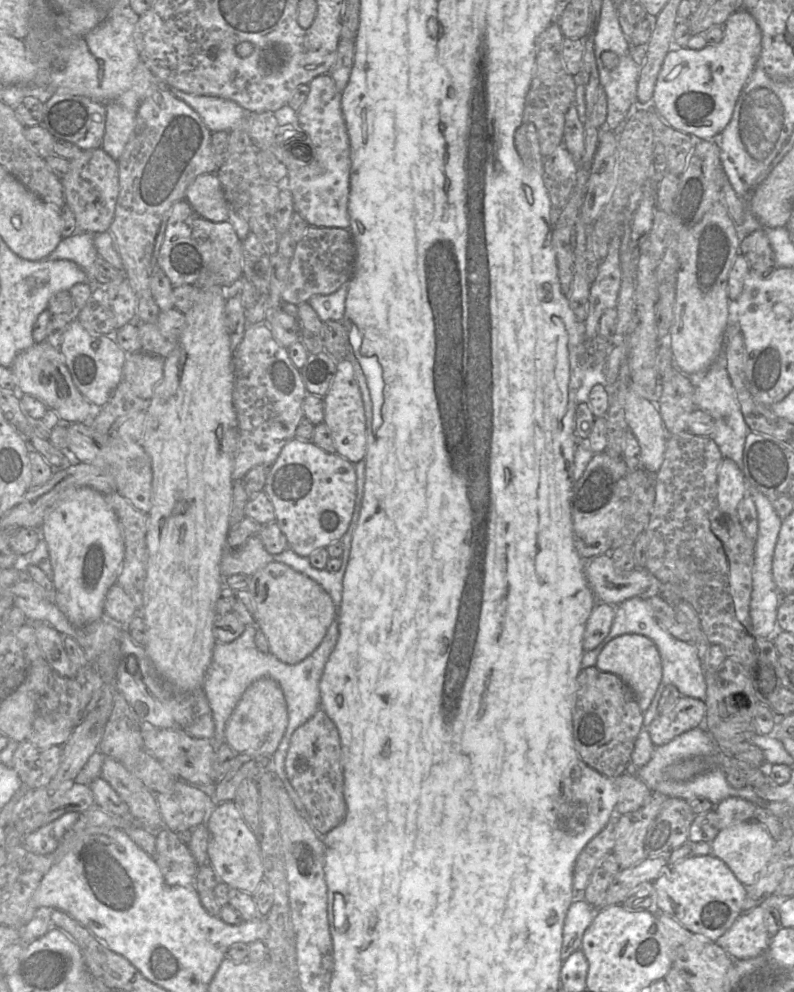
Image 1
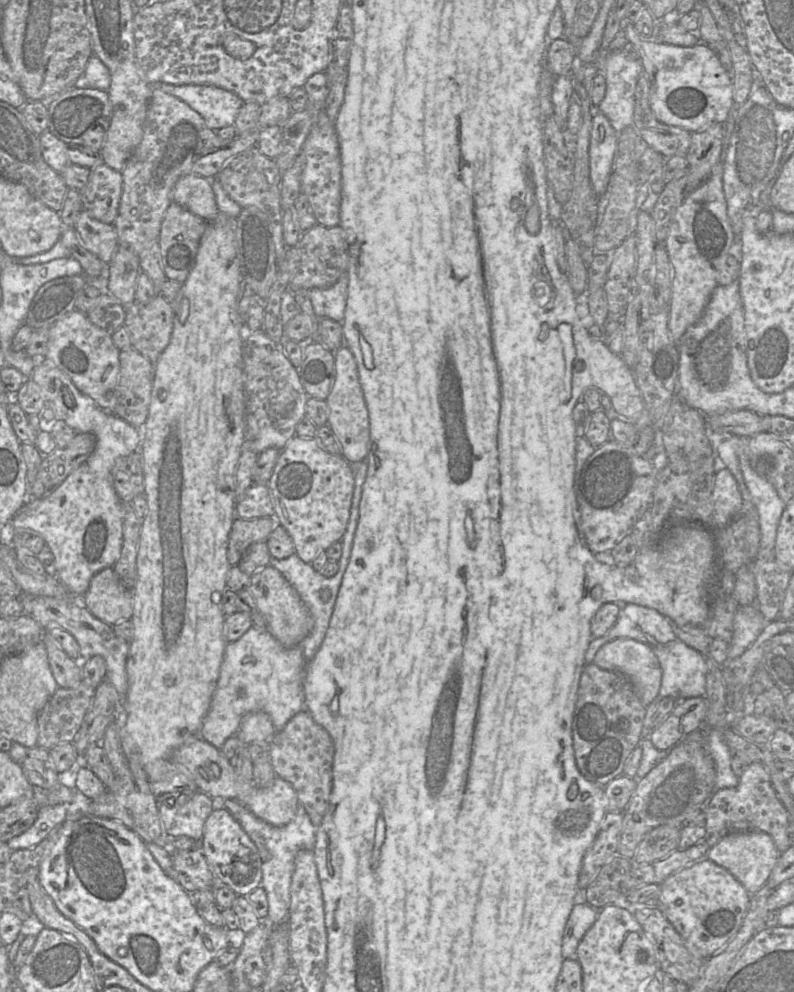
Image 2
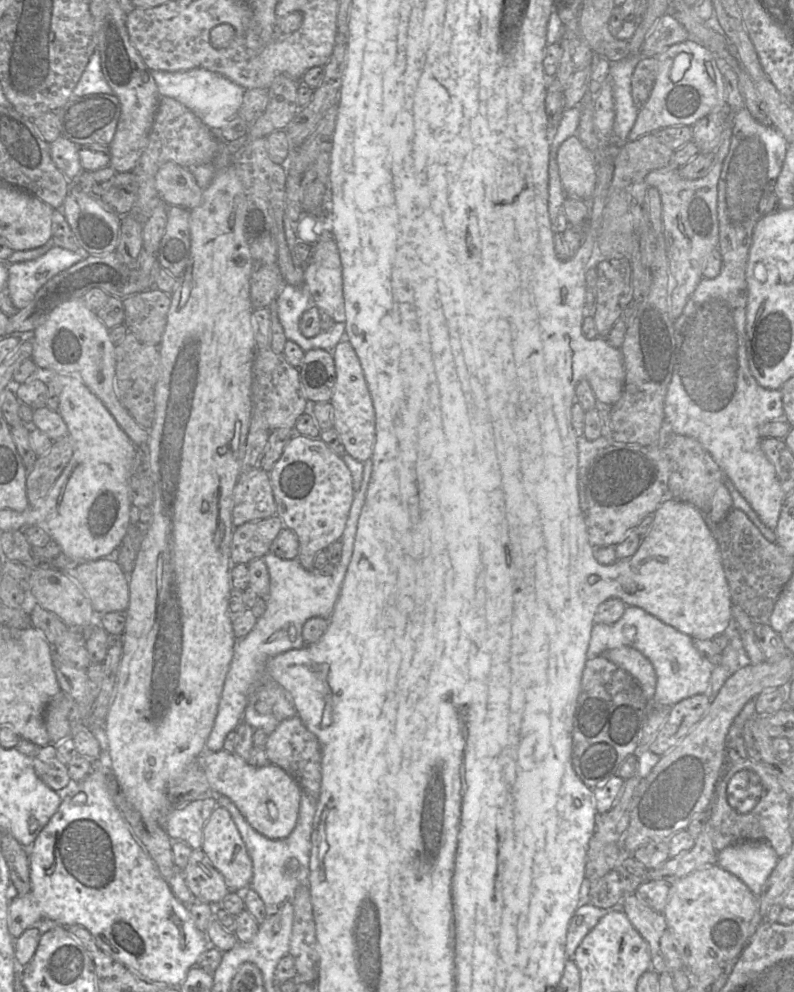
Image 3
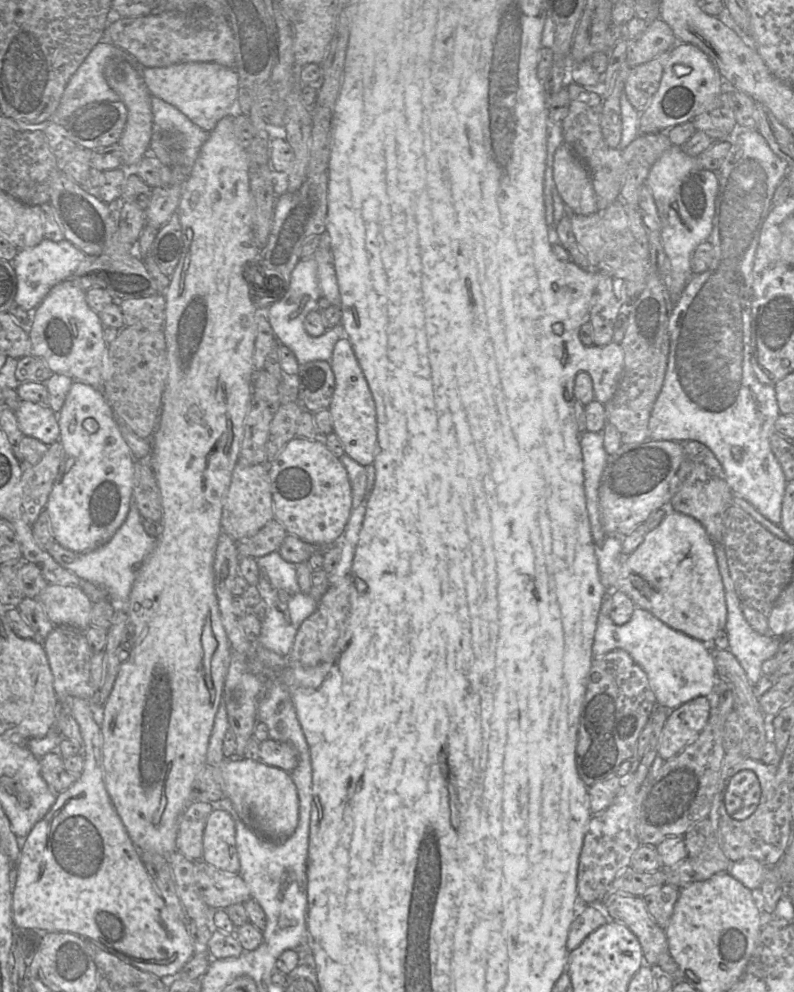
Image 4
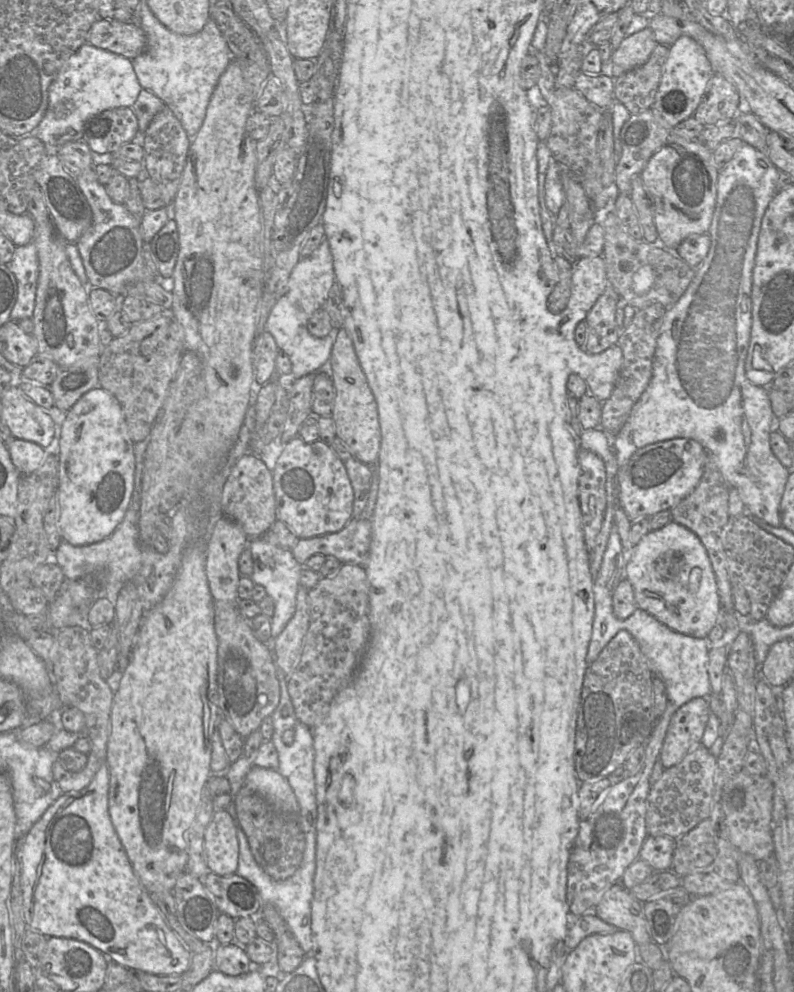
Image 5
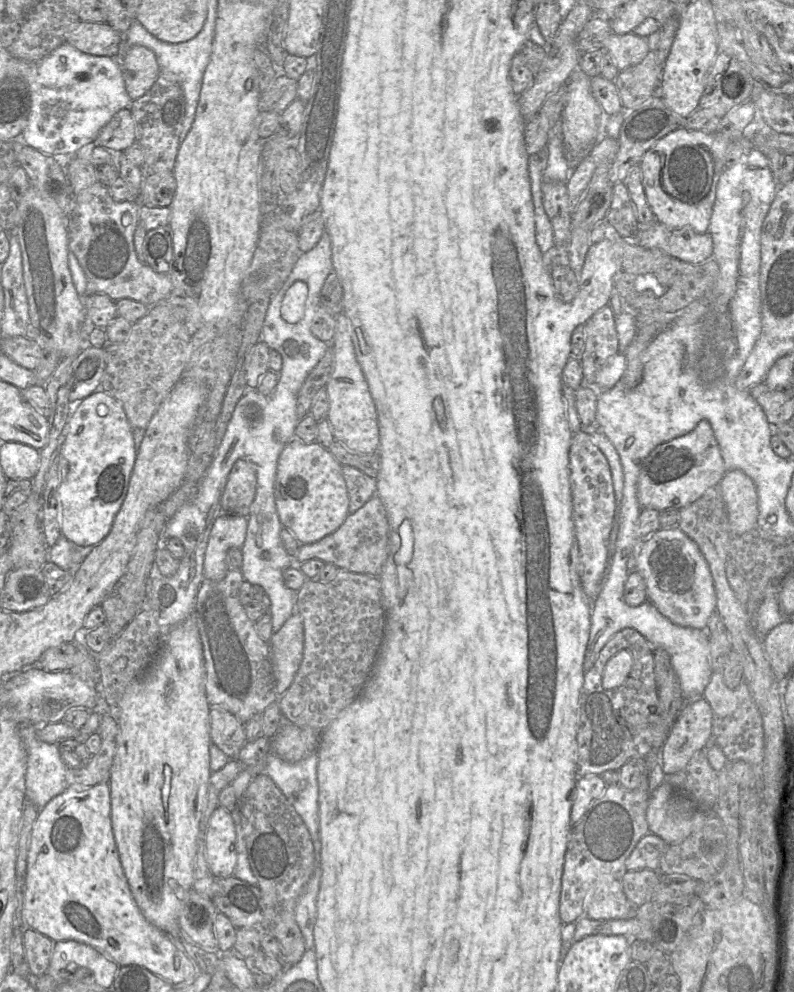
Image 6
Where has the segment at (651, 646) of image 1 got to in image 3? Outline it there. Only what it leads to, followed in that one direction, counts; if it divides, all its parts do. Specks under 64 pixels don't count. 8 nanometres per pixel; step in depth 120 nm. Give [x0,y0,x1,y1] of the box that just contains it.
[600,646,657,700]

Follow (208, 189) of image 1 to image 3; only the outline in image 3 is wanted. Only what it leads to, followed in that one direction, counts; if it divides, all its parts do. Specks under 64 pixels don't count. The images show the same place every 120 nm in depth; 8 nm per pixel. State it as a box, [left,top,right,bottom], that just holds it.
[155,162,203,210]

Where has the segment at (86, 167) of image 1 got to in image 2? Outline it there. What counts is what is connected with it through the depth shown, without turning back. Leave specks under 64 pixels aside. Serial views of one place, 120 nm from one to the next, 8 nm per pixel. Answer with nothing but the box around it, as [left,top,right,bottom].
[78,162,122,224]

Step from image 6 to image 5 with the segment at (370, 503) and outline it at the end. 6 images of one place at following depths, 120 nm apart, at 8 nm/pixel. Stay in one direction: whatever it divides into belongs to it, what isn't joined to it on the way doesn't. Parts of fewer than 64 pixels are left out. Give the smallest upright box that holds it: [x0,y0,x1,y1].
[291,518,372,565]

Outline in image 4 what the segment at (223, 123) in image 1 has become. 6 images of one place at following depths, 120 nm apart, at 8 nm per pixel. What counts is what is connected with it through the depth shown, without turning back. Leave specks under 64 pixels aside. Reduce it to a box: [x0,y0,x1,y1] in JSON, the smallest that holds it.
[139,62,238,132]

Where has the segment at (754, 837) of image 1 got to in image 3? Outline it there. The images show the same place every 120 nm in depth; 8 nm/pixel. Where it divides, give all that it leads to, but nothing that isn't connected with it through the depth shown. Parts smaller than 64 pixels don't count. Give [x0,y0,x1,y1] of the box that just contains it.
[716,841,778,896]

